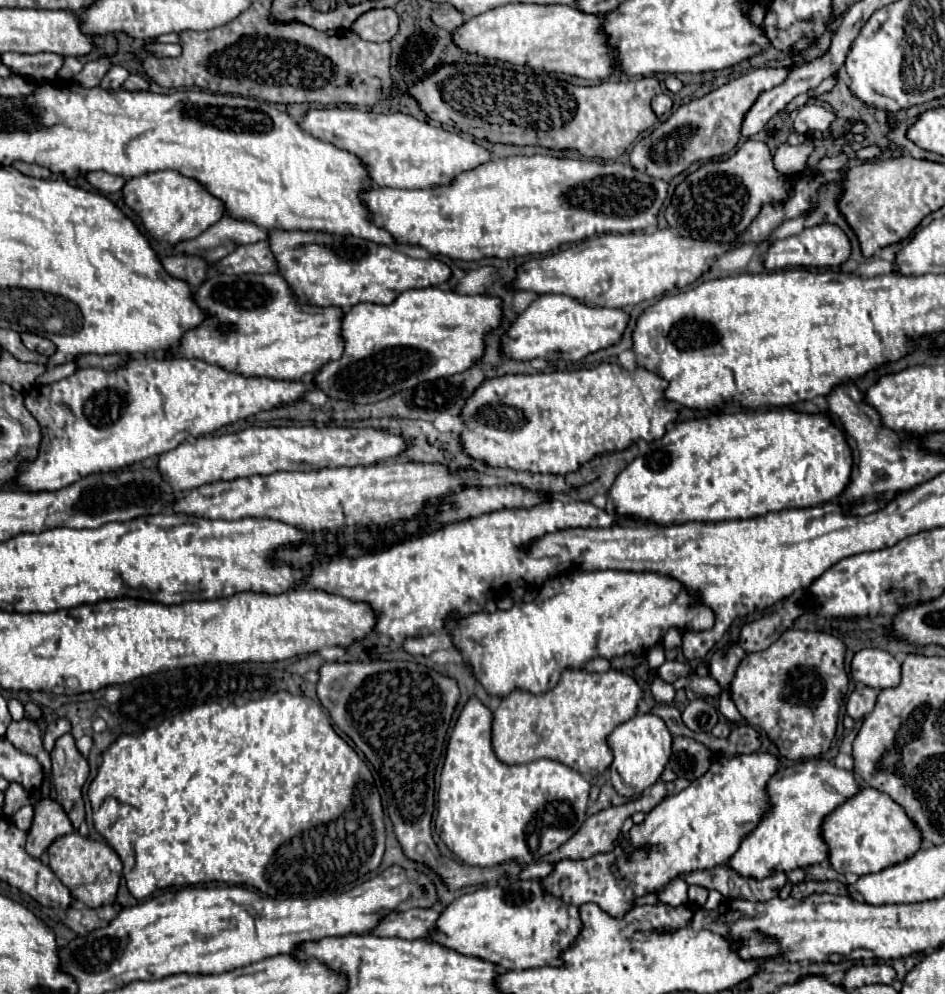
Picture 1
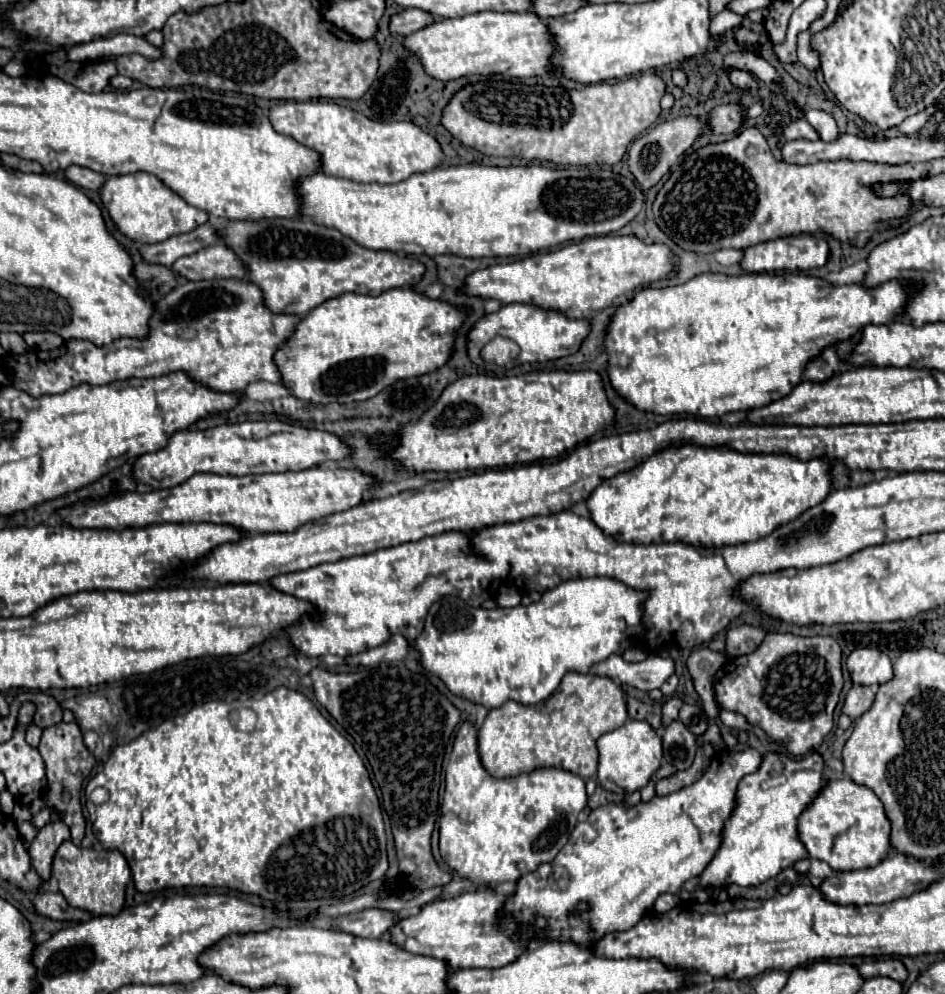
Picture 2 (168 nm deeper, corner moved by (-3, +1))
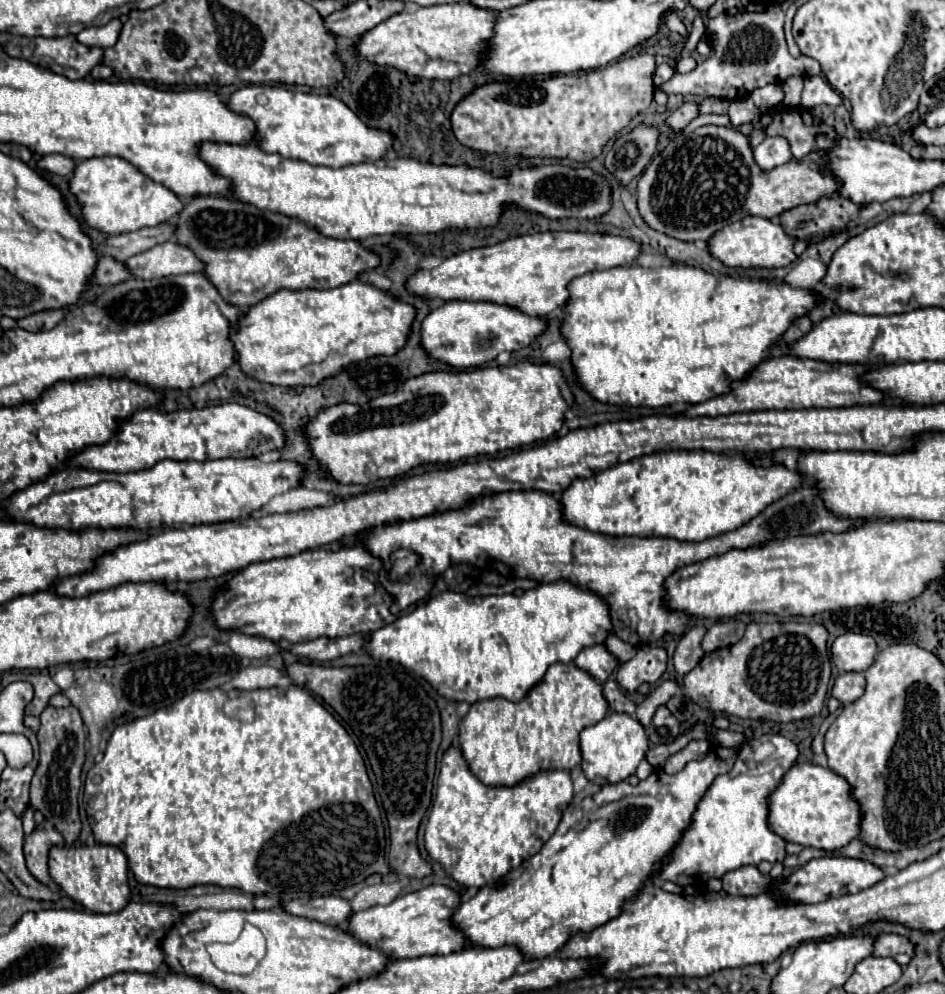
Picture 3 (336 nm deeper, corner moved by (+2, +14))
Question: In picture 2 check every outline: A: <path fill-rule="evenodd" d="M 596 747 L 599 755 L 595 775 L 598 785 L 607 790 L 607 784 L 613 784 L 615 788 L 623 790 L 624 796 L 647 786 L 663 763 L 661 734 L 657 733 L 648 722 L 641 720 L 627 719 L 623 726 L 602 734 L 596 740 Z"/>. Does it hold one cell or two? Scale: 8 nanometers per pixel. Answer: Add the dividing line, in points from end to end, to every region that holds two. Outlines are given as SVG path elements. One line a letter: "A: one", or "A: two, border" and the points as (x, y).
A: one

